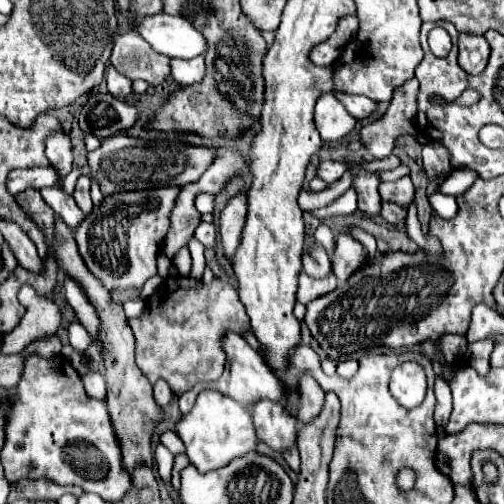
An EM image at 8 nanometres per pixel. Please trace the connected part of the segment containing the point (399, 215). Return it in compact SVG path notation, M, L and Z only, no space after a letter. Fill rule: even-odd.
M388 201L382 203L382 211L380 211L380 215L388 223L394 223L398 219L406 219L406 213L408 213L408 207L400 207L400 205L394 205L394 203L388 203Z

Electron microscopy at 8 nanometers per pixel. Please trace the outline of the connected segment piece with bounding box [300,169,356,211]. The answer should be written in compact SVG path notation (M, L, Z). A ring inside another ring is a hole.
M350 169L350 171L346 171L338 181L330 183L328 189L318 191L318 193L314 193L314 191L304 191L304 189L302 189L302 191L300 191L300 207L302 207L304 211L308 211L308 209L320 209L320 207L330 205L330 203L336 201L344 191L348 191L348 189L352 187L354 175L356 175L356 173L352 173L352 169Z

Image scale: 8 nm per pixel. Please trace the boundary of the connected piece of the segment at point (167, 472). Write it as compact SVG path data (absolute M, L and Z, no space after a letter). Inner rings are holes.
M158 445L156 447L156 463L158 463L158 473L160 473L160 479L164 483L170 483L172 479L172 465L174 465L174 455L164 447L164 445Z

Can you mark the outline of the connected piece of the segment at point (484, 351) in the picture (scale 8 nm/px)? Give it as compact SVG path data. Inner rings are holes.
M484 339L484 341L476 341L476 343L470 343L468 345L468 351L464 353L464 363L474 367L478 371L478 375L486 375L490 371L490 365L488 365L488 357L494 349L494 341L492 339Z

